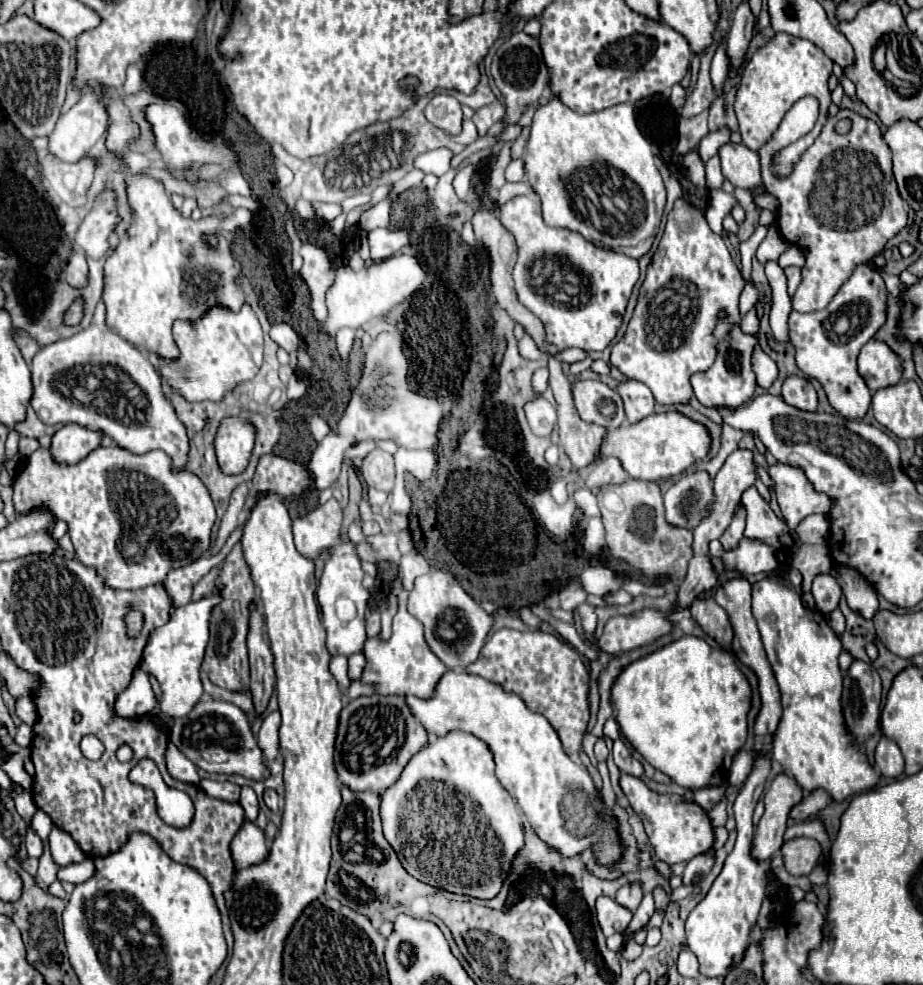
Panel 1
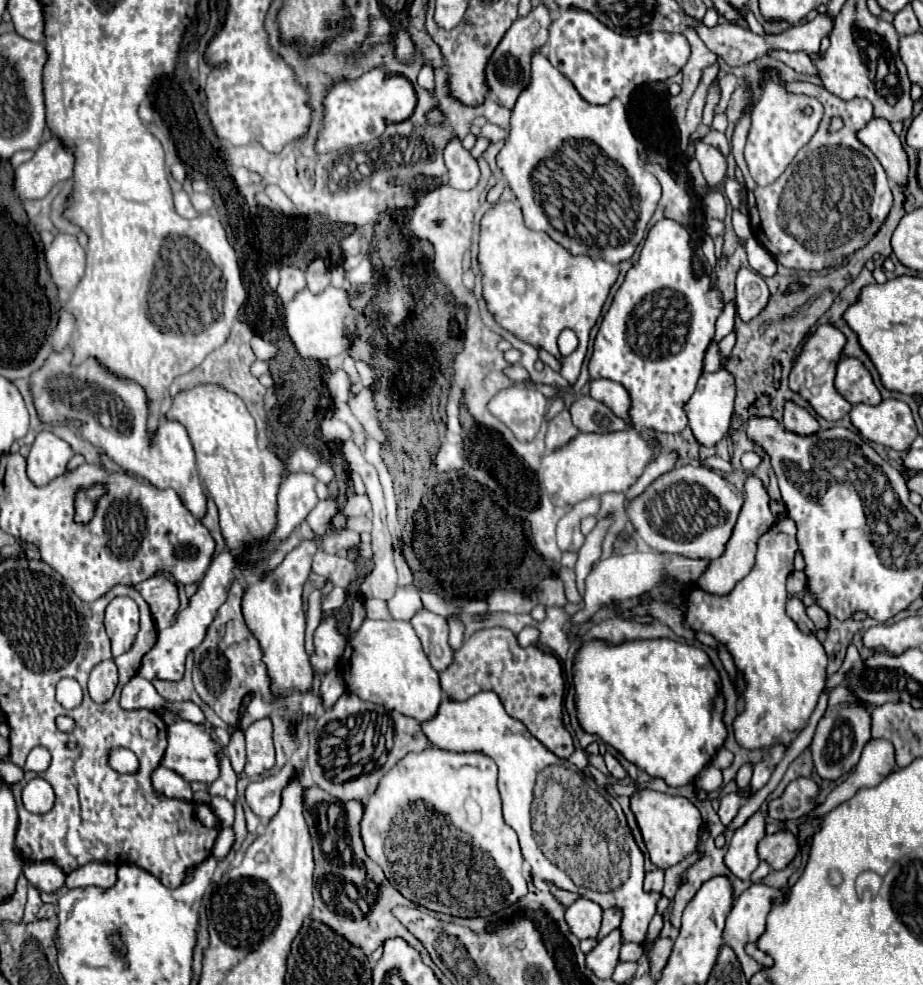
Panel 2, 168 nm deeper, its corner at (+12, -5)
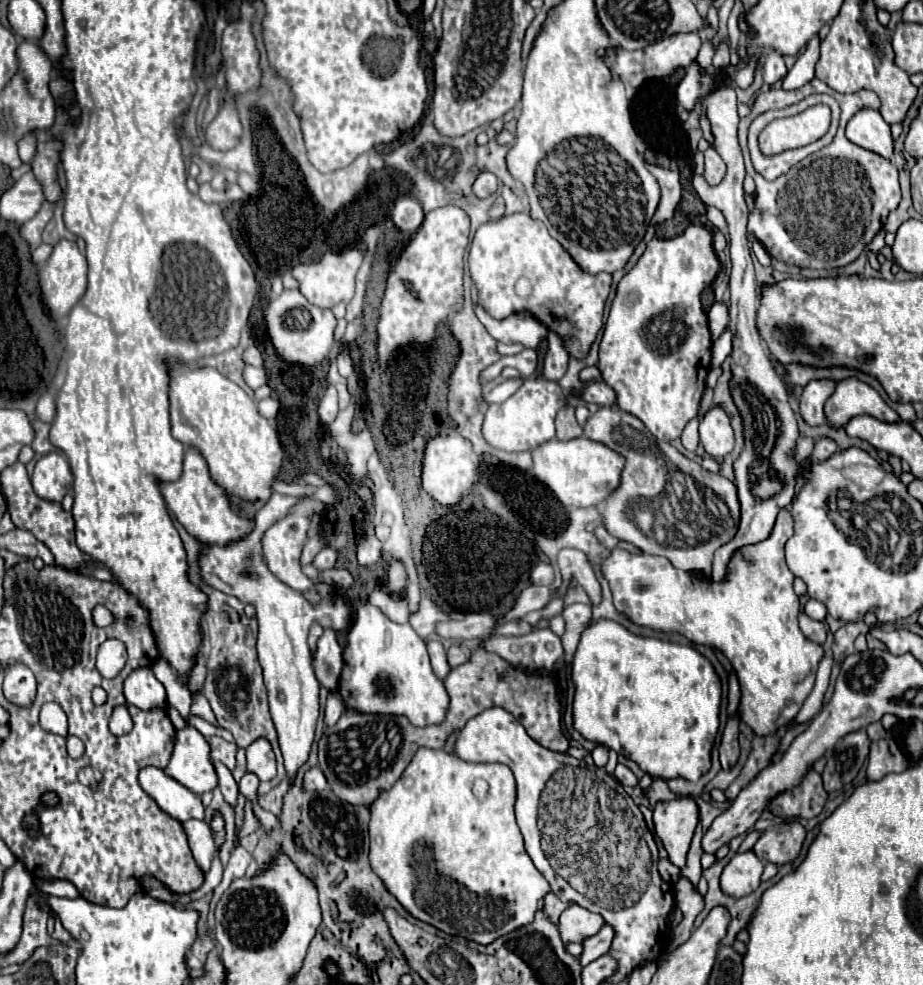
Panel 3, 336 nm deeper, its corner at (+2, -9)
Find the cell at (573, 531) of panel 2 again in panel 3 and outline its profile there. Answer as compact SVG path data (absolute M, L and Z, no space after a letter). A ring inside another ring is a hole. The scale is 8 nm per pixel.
M562 549L558 553L558 567L562 573L562 583L568 585L570 581L576 581L584 587L588 593L592 605L598 605L602 601L602 587L600 581L594 575L594 569L590 567L586 555L578 549Z

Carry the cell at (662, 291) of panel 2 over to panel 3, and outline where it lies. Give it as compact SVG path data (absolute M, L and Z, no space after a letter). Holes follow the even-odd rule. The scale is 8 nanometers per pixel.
M688 225L684 229L682 235L674 237L674 239L652 239L646 243L646 251L642 253L642 257L636 261L636 265L618 281L616 285L616 297L612 301L612 307L610 307L610 313L608 313L608 321L604 325L604 333L602 333L602 339L600 339L600 371L602 371L602 379L616 391L616 403L618 403L618 409L622 411L628 411L632 415L636 415L646 427L648 431L662 439L662 441L674 441L682 435L686 423L696 417L698 413L698 407L700 407L700 399L702 399L702 393L704 393L704 383L706 383L706 373L710 369L710 347L712 347L712 341L710 341L710 329L708 329L708 317L706 313L702 311L702 303L700 303L700 295L704 291L706 285L710 285L718 271L722 269L718 257L716 257L716 251L714 251L714 245L712 245L712 231L702 227L702 225Z

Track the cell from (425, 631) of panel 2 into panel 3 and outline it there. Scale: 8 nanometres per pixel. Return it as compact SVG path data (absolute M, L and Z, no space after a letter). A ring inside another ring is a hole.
M430 641L428 653L430 653L430 663L432 663L432 669L434 669L434 675L438 675L438 679L446 679L446 675L450 673L450 665L446 661L446 649L442 647L442 643Z

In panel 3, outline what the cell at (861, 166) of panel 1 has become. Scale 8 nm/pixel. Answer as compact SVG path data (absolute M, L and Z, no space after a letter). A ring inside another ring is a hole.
M812 79L798 91L784 91L784 89L770 89L760 93L752 105L752 113L740 119L738 139L746 161L746 173L756 183L754 193L754 209L748 215L748 233L752 233L770 253L770 257L796 267L810 267L810 269L834 269L852 263L870 239L882 229L882 221L888 217L892 209L900 203L900 185L898 185L898 169L878 153L862 149L850 143L844 135L844 127L848 119L858 109L878 109L880 99L874 91L856 91L850 95L842 95L830 89L820 79ZM812 93L828 93L832 95L842 109L840 127L830 145L824 149L808 155L802 161L802 171L796 173L798 165L794 165L788 173L776 181L766 181L758 175L750 163L748 145L746 145L746 131L750 123L768 109L782 109L790 103L798 103L800 99ZM788 229L788 231L786 231ZM802 235L802 239L800 239ZM794 237L796 239L794 239ZM800 241L802 243L800 243Z

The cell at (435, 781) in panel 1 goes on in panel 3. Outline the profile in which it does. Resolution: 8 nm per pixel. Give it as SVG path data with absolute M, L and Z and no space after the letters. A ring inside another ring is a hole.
M420 747L416 751L414 759L410 761L410 765L406 767L406 771L402 773L402 777L396 781L396 785L392 789L380 791L378 799L374 801L374 805L370 809L372 811L370 829L368 829L370 831L370 867L382 879L384 887L400 901L400 905L412 917L416 917L416 919L420 919L428 925L434 925L436 929L440 929L448 935L464 937L464 939L470 939L470 941L480 943L480 945L490 945L498 937L528 925L534 919L534 913L538 911L538 903L550 893L550 885L546 883L542 873L534 867L528 853L524 851L522 833L520 833L516 819L514 819L514 801L516 801L516 781L514 781L514 775L512 775L508 765L502 765L502 763L468 763L468 761L462 761L458 755L446 753L442 749ZM406 777L410 779L408 785L404 783Z

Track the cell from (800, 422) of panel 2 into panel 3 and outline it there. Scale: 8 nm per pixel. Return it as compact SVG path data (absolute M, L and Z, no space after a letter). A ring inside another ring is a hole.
M818 439L810 461L812 461L812 463L826 461L826 459L830 459L830 455L834 455L836 451L838 451L838 445L836 445L832 439Z

